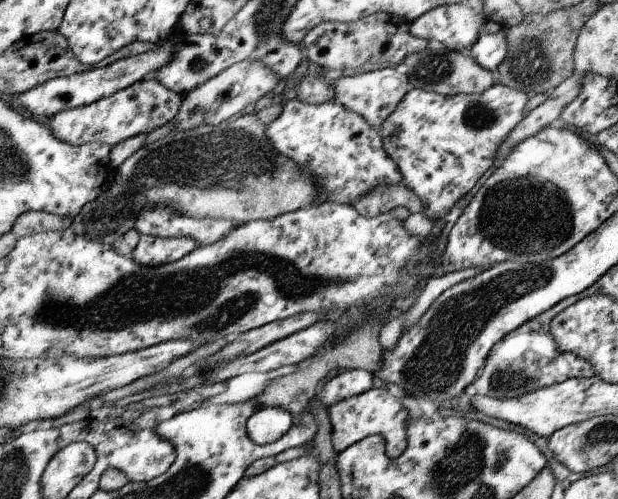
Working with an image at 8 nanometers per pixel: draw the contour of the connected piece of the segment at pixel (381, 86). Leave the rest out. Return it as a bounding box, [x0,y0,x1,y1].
[330,67,410,128]

